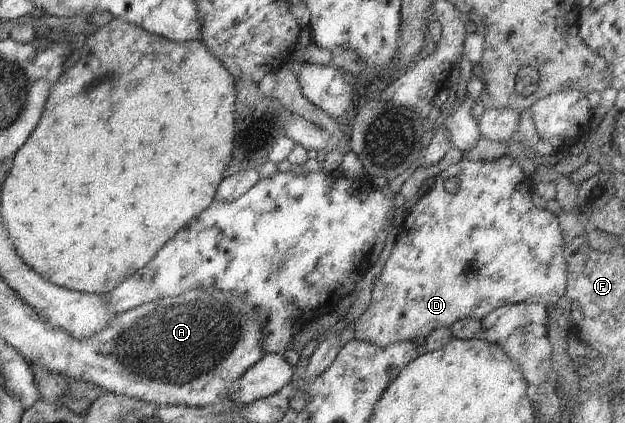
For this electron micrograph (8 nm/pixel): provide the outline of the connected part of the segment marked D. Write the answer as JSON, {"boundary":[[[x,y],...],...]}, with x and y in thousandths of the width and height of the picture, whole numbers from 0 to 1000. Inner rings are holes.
{"boundary":[[[782,366],[758,381],[741,376],[733,388],[723,388],[723,392],[704,404],[694,444],[670,468],[666,482],[656,492],[656,501],[646,520],[643,553],[634,558],[630,584],[618,598],[621,600],[621,619],[618,619],[614,638],[608,643],[608,662],[595,686],[595,714],[592,714],[586,738],[563,759],[568,771],[566,778],[563,775],[568,783],[566,801],[582,804],[614,823],[634,809],[662,804],[666,794],[682,801],[688,785],[706,773],[720,773],[733,757],[762,752],[762,757],[771,759],[784,745],[784,738],[813,719],[858,716],[870,719],[874,726],[890,719],[899,700],[906,697],[909,664],[909,629],[901,600],[902,558],[899,558],[899,544],[893,530],[893,513],[874,494],[854,487],[850,468],[853,435],[850,418],[843,418],[837,409],[829,378],[822,378],[816,366],[803,369],[797,378],[787,376]]]}

